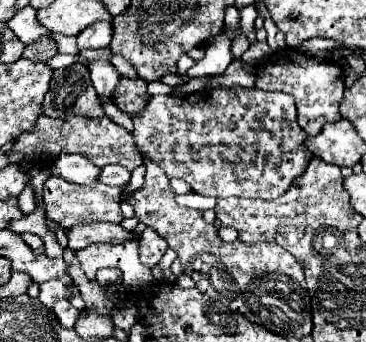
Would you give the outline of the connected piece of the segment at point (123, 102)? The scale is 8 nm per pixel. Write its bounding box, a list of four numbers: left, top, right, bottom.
[115,76,147,116]

